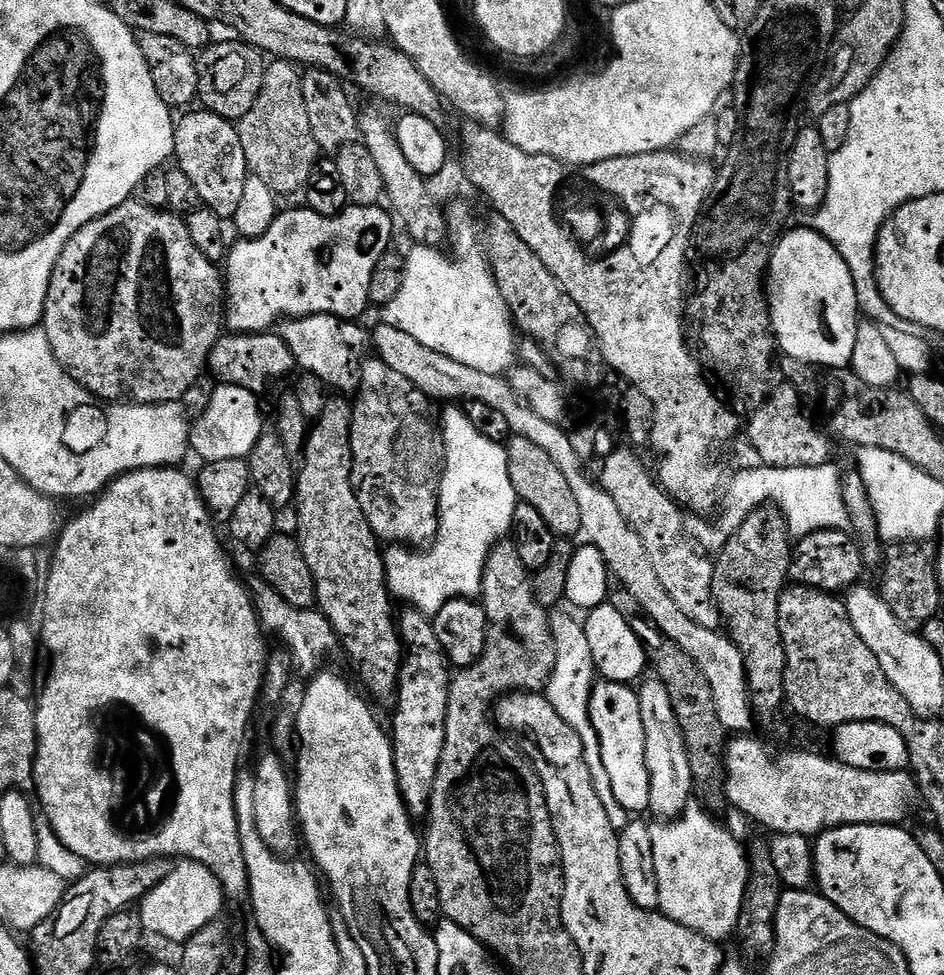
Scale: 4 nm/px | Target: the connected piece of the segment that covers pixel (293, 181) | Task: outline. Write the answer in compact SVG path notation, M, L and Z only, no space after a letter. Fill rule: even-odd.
M273 59L264 69L262 90L254 106L250 106L250 114L238 121L249 173L262 178L262 182L281 197L299 188L300 191L307 189L310 174L322 156L318 142L314 142L314 133L310 131L300 77L297 65Z

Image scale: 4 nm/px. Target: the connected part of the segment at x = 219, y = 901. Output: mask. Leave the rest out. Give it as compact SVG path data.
M180 862L159 886L139 901L138 911L145 933L152 935L153 932L164 940L185 942L206 927L209 921L217 919L224 904L226 905L224 889L205 864Z

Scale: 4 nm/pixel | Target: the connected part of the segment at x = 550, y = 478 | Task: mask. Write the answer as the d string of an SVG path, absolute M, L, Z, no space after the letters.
M513 436L506 445L506 451L508 475L517 497L523 503L534 506L538 514L542 514L546 526L550 526L557 538L576 538L576 535L579 537L582 532L582 514L578 510L578 501L570 490L570 482L566 482L566 477L554 462L554 458L550 458L550 454L542 450L542 446L521 436Z

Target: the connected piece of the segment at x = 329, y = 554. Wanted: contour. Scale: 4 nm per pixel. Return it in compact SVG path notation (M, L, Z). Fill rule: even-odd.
M336 398L340 400L328 400L324 404L324 408L315 424L311 427L307 441L305 443L302 458L304 464L301 463L299 472L297 473L296 482L296 498L294 501L294 513L296 512L296 524L300 527L298 531L298 539L302 546L302 554L306 554L306 562L310 565L310 570L314 574L314 586L316 587L316 602L318 610L330 622L330 626L336 631L336 638L339 647L344 648L346 655L352 659L352 664L356 667L356 672L360 675L362 683L368 687L367 695L373 701L377 700L380 704L395 705L396 690L400 687L400 666L402 663L402 641L398 631L398 620L392 616L393 597L388 591L388 579L386 578L386 570L384 569L384 552L382 551L381 541L376 535L376 531L370 526L370 522L366 518L366 514L362 514L362 502L358 502L356 491L352 485L352 447L350 446L350 434L352 433L352 404L347 399Z

